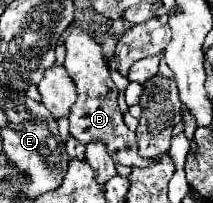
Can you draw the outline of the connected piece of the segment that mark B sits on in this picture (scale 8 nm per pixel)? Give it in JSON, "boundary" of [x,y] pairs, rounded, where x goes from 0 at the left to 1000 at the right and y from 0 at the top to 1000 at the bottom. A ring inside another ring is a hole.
{"boundary":[[[329,128],[310,177],[310,296],[300,325],[347,394],[366,433],[366,493],[329,532],[329,660],[366,680],[385,709],[469,690],[498,709],[516,768],[535,798],[573,798],[573,813],[676,823],[709,803],[709,783],[676,783],[648,768],[648,700],[638,660],[610,650],[573,591],[573,552],[554,532],[554,433],[516,384],[507,305],[479,266],[469,217],[385,148],[376,128]]]}

